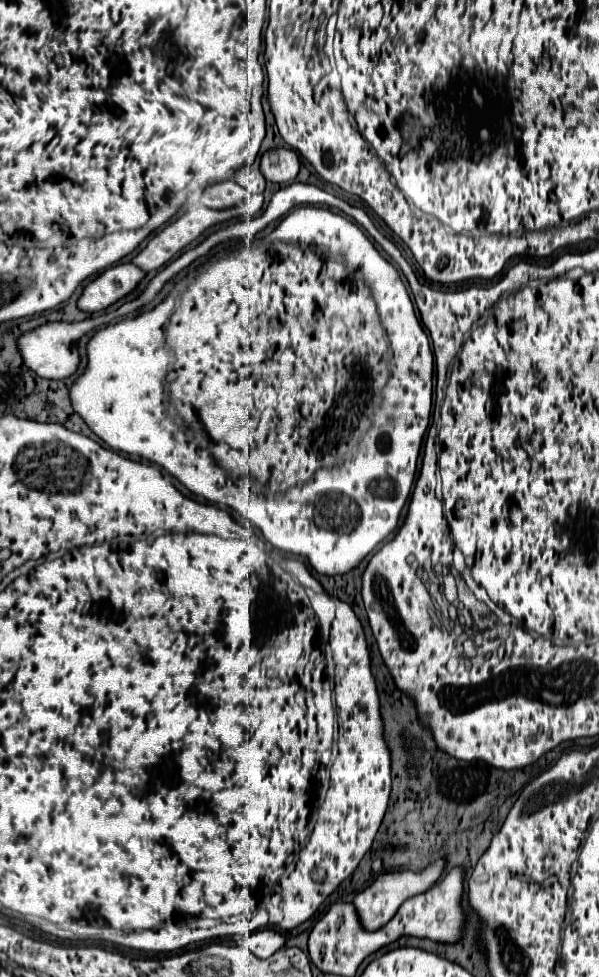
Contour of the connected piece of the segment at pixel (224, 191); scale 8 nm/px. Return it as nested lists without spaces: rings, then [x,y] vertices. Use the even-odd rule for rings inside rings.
[[[236,180],[212,184],[204,190],[200,202],[208,208],[232,208],[248,198],[248,192],[244,186],[240,186]]]

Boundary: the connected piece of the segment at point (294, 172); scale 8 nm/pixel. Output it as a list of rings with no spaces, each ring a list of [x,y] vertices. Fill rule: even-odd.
[[[274,148],[264,152],[260,170],[266,180],[276,184],[288,184],[294,182],[294,178],[298,176],[300,160],[292,148]]]

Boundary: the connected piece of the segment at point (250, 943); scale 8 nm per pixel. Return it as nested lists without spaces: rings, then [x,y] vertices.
[[[264,928],[264,930],[258,930],[258,932],[252,932],[250,936],[246,936],[242,940],[244,946],[248,946],[258,958],[268,958],[272,956],[276,950],[284,948],[286,944],[286,938],[274,930],[274,928]]]

